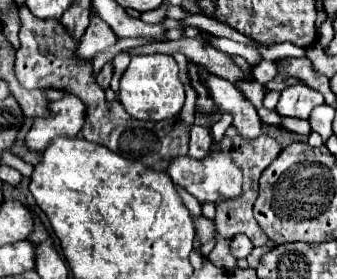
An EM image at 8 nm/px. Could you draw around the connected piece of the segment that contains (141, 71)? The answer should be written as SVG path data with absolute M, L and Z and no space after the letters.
M139 54L133 56L119 80L119 102L137 120L165 120L181 112L185 90L179 80L179 66L169 54Z

